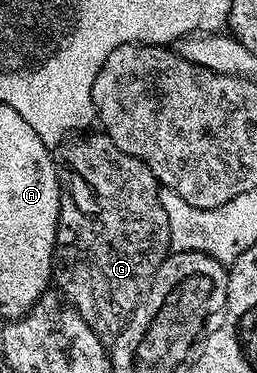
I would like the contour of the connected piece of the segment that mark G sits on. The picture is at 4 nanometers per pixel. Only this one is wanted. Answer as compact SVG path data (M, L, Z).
M83 134L78 138L68 139L59 145L57 149L57 167L59 169L59 217L57 218L57 234L55 235L55 258L53 261L53 280L57 285L58 291L62 293L68 304L75 308L81 314L81 318L85 318L85 322L89 322L89 326L99 339L104 342L114 341L120 330L126 326L127 321L131 319L132 314L137 310L137 306L143 301L144 296L151 290L151 284L155 280L157 270L161 266L161 262L166 260L171 252L171 239L169 238L169 218L165 218L165 210L161 206L161 198L159 197L160 183L156 180L155 175L149 170L149 166L145 166L137 158L133 158L129 154L125 154L125 150L121 150L112 142L105 134L99 136L87 136L91 134Z

